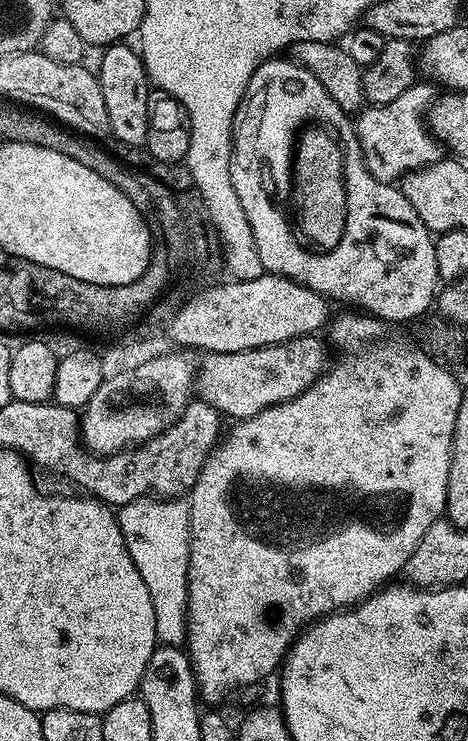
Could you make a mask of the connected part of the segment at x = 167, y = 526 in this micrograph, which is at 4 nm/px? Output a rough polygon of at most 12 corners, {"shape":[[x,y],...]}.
{"shape":[[188,500],[119,509],[157,641],[188,635]]}

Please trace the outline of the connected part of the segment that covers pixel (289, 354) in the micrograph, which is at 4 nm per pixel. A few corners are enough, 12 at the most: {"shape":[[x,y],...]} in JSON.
{"shape":[[313,334],[207,353],[195,391],[233,421],[302,394],[330,364]]}

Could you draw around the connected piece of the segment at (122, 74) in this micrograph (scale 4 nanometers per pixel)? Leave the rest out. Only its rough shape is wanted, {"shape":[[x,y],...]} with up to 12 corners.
{"shape":[[131,43],[95,69],[111,139],[144,144],[150,81]]}

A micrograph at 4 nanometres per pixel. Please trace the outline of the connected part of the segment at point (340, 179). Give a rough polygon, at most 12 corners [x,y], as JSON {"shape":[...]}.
{"shape":[[327,127],[294,144],[299,231],[316,250],[346,226],[344,159]]}

